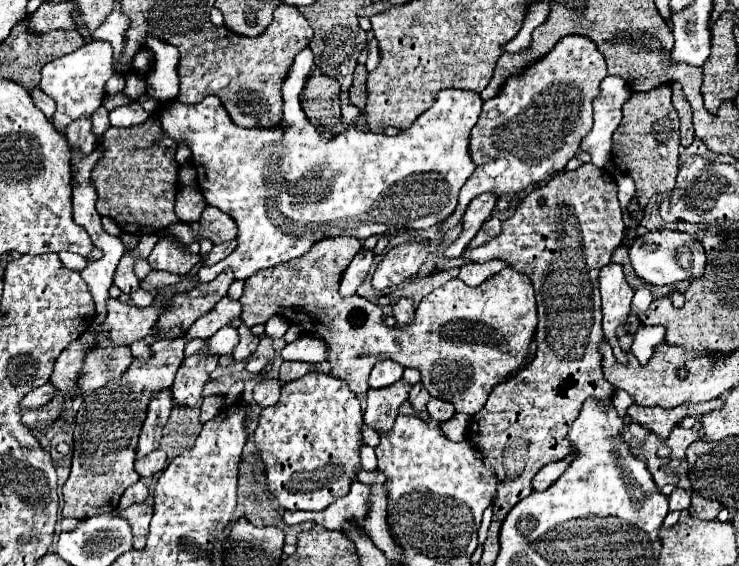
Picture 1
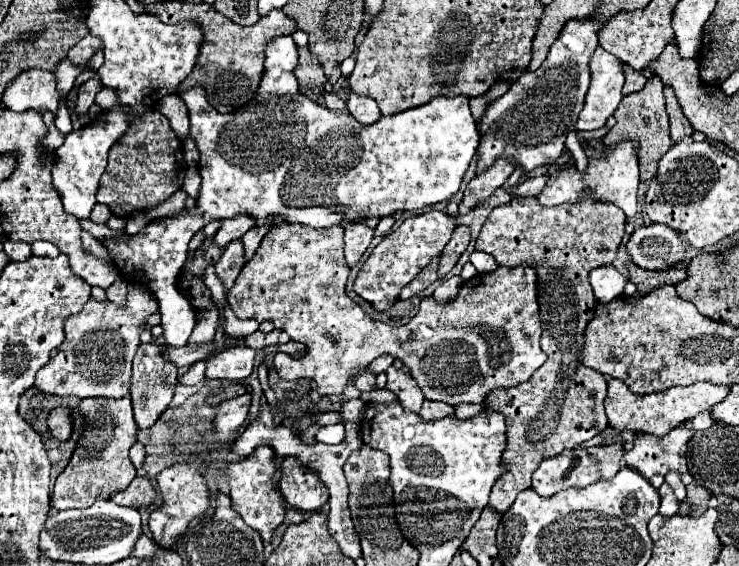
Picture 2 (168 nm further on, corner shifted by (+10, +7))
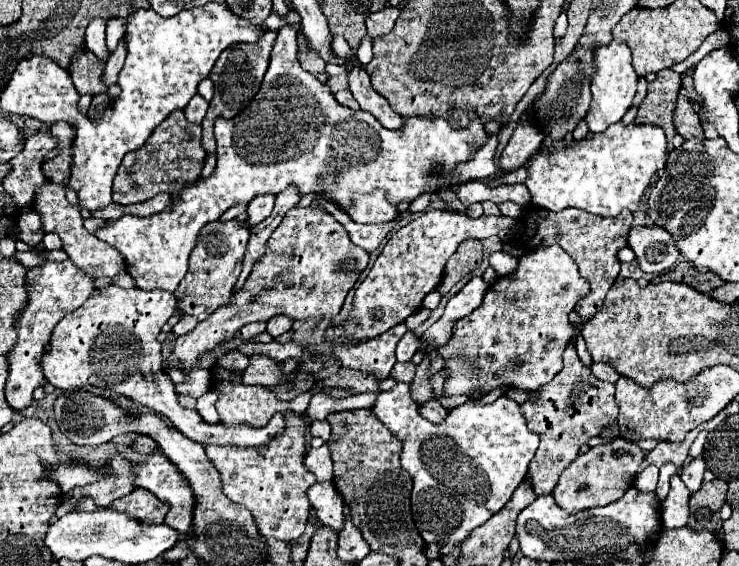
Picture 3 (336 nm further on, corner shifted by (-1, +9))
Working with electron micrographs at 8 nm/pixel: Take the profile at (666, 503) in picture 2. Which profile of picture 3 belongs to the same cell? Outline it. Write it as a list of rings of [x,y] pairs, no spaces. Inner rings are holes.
[[[678,475],[670,479],[670,491],[668,497],[662,503],[662,523],[666,529],[670,527],[684,527],[688,521],[688,501],[690,491],[682,483]]]

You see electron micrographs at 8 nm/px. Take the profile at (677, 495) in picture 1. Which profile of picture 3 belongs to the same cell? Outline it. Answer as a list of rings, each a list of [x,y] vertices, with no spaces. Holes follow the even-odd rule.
[[[696,457],[692,463],[688,463],[688,465],[682,467],[680,477],[682,477],[682,481],[686,483],[686,487],[688,487],[692,493],[700,489],[704,471],[706,471],[706,463],[704,463],[704,459],[700,459],[700,457]]]

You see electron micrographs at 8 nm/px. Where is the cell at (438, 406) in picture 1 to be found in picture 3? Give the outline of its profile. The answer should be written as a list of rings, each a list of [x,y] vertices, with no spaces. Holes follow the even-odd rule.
[[[436,399],[420,405],[420,415],[428,417],[428,421],[432,421],[432,423],[444,421],[448,413],[450,413],[450,409],[446,409],[444,405],[440,405],[440,401],[436,401]]]

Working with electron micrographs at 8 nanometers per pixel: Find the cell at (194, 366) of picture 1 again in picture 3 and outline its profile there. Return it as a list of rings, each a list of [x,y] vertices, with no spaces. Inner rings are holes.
[[[236,221],[208,223],[204,231],[200,231],[198,245],[190,255],[188,273],[182,279],[178,291],[174,293],[178,297],[178,309],[182,309],[182,313],[194,315],[198,321],[204,321],[218,307],[230,301],[232,287],[238,281],[242,269],[242,257],[244,257],[244,247],[248,243],[248,235],[250,235],[248,227]]]

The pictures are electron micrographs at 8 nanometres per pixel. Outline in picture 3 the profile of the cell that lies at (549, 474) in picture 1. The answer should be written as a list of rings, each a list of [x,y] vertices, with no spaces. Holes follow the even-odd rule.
[[[616,437],[614,441],[604,443],[604,445],[596,445],[590,451],[586,451],[584,455],[578,455],[560,473],[560,479],[558,479],[552,495],[554,495],[556,503],[562,509],[566,509],[568,513],[576,513],[586,507],[608,505],[608,503],[620,499],[622,491],[626,491],[634,483],[642,457],[644,457],[642,449],[636,443],[626,441],[622,437]]]

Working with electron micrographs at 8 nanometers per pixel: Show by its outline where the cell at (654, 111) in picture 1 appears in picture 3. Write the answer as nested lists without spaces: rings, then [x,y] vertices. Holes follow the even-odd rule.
[[[672,69],[658,71],[656,79],[648,83],[648,95],[638,107],[638,115],[634,119],[634,123],[650,123],[662,127],[668,139],[668,151],[674,149],[674,109],[680,87],[680,73],[674,73]]]

